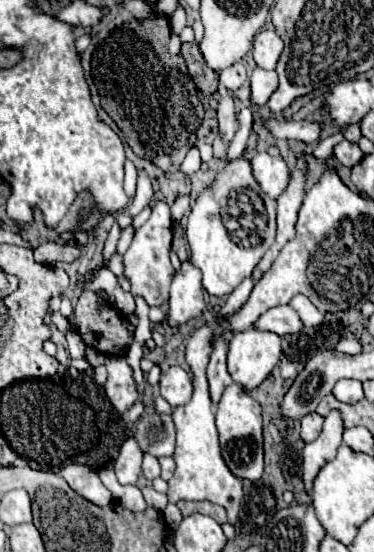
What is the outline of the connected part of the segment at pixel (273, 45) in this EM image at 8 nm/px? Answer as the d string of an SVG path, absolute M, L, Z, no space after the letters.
M262 30L254 38L254 60L264 70L274 70L284 44L274 30Z

